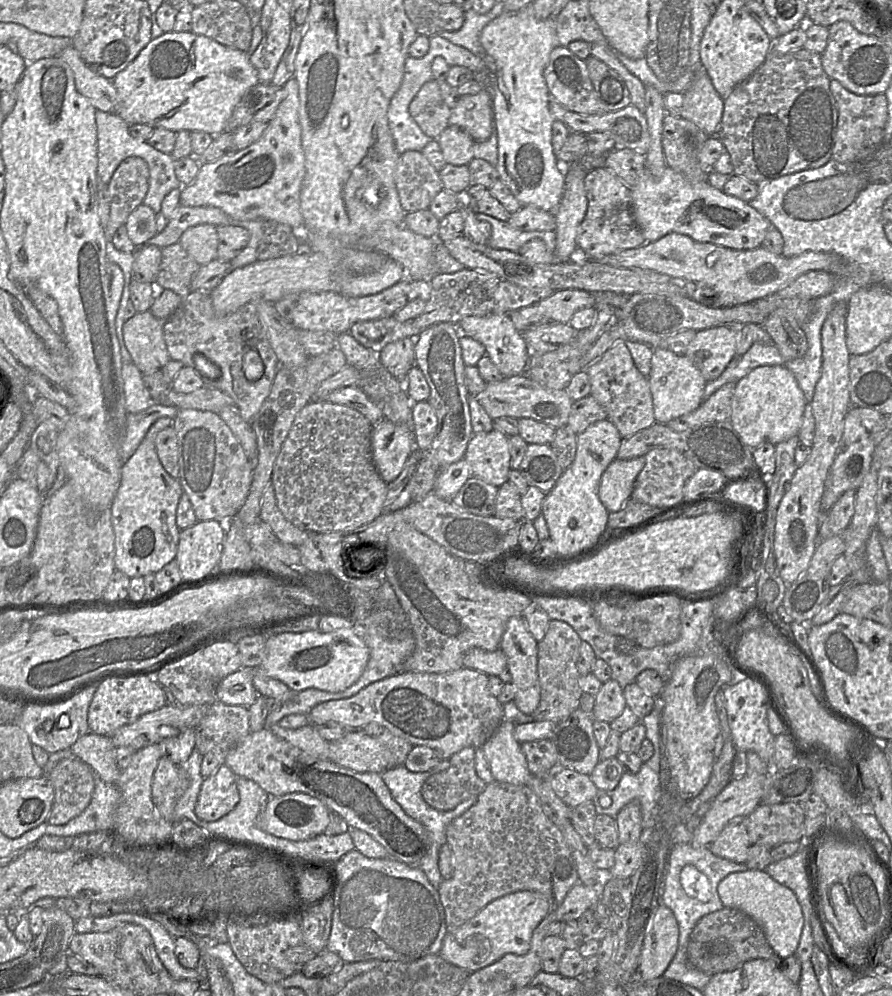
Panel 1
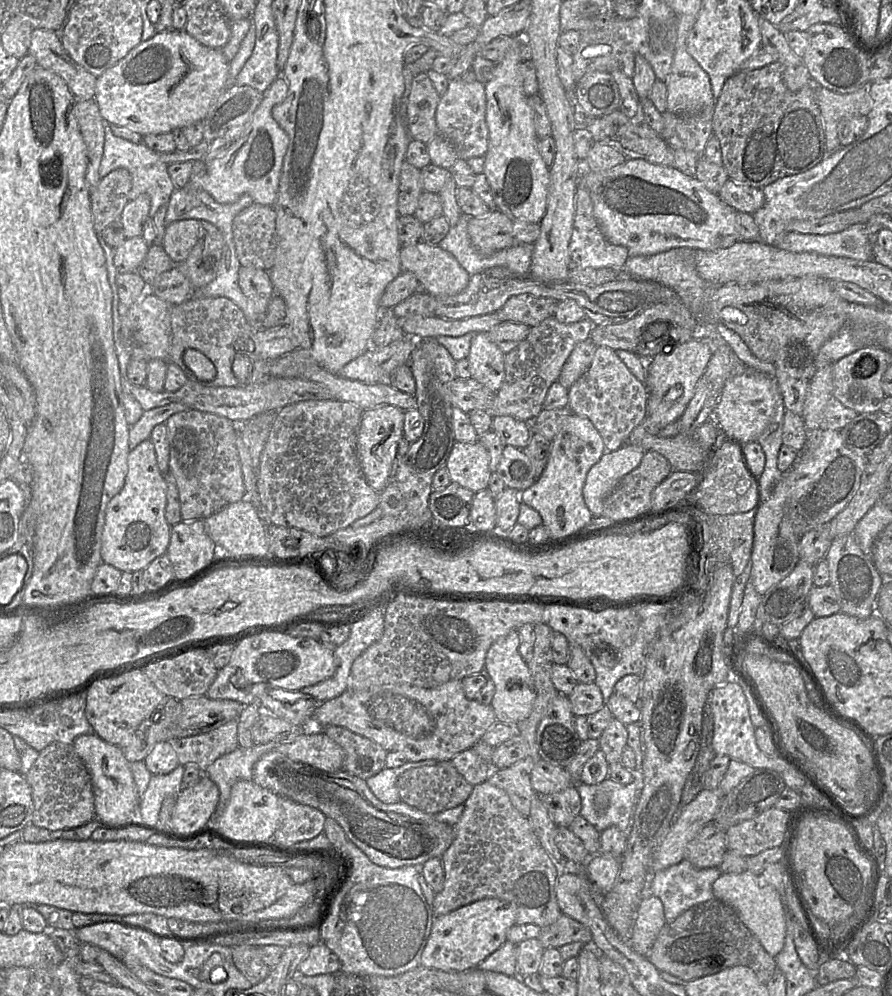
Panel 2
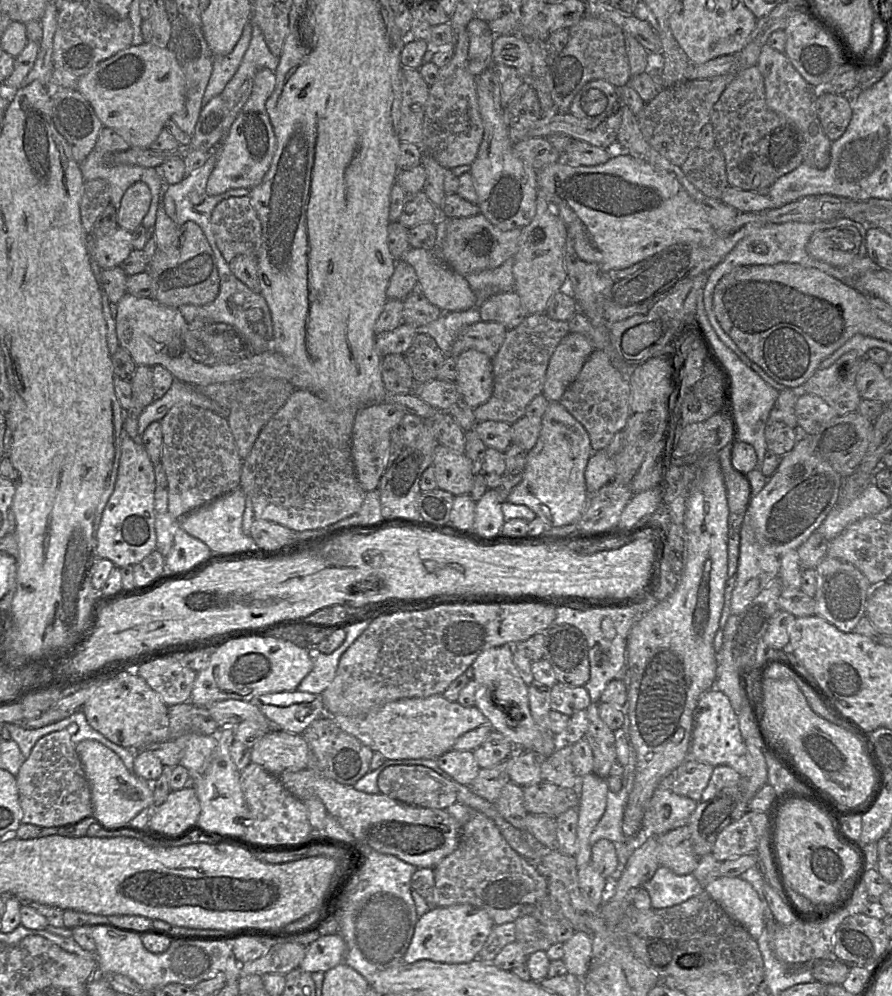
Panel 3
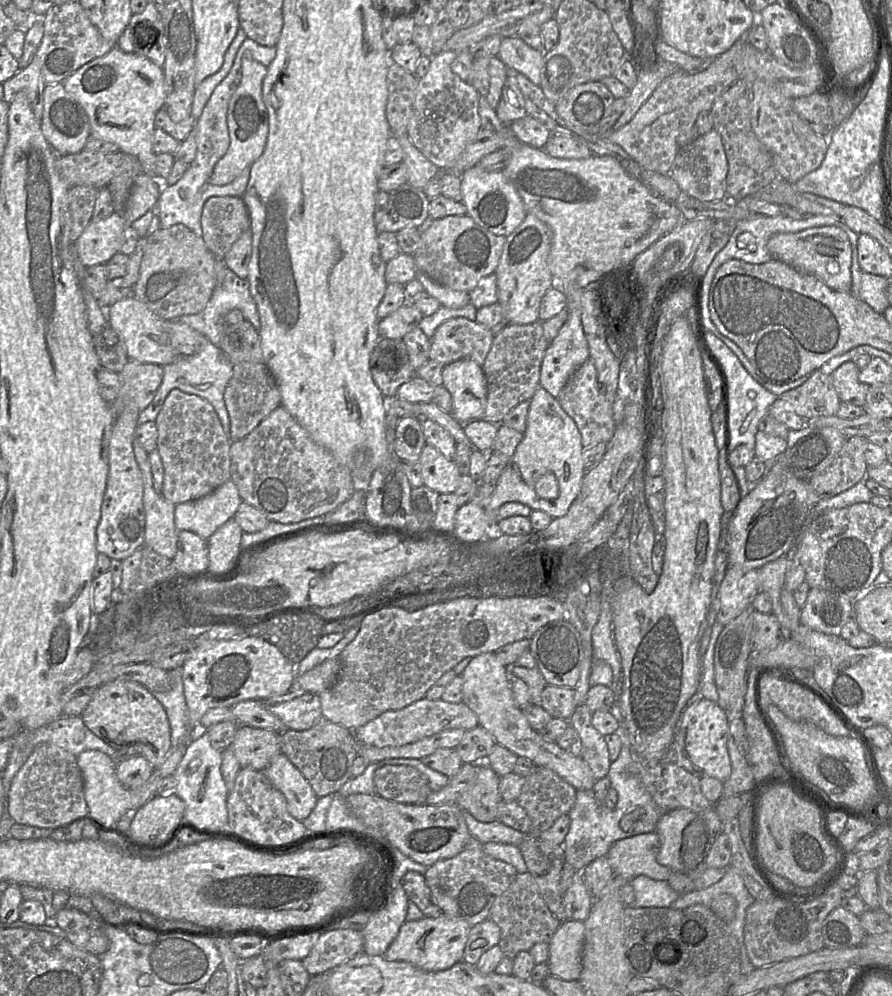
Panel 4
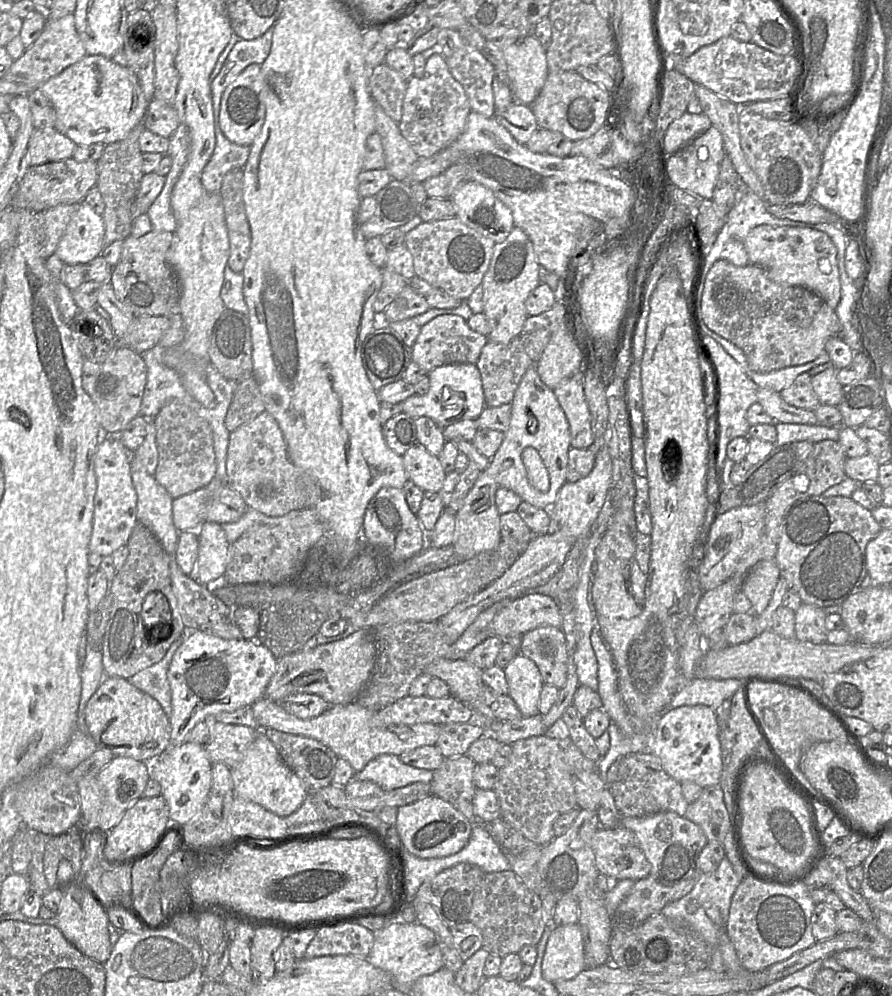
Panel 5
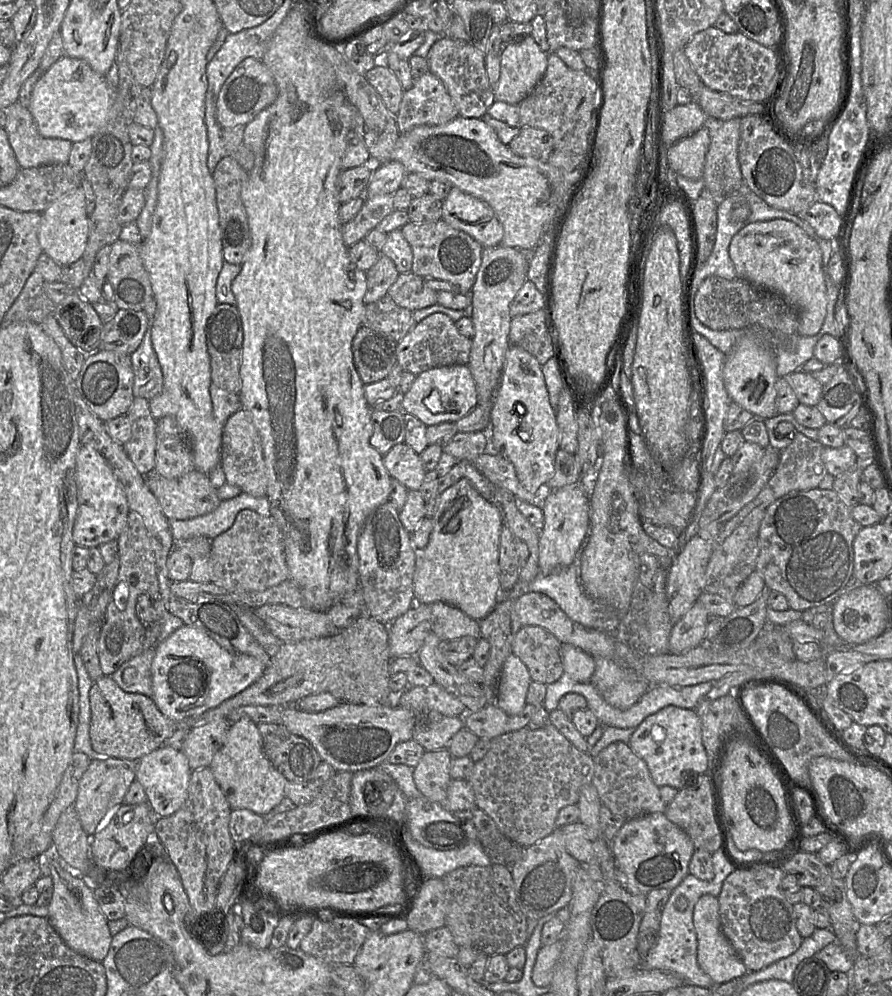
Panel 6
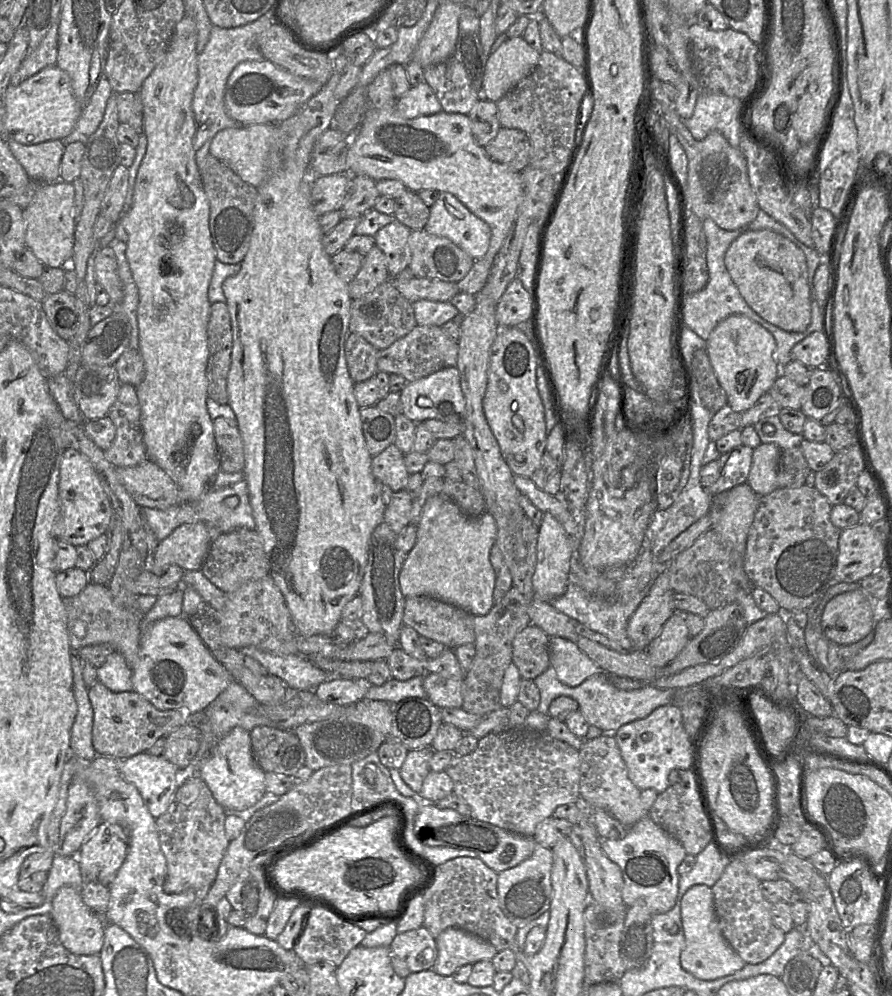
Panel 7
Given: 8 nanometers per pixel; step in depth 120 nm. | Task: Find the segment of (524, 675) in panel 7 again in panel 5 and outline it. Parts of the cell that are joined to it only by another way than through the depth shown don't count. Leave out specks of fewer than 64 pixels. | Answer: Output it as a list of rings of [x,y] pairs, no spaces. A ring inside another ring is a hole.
[[[543,625],[521,636],[520,652],[540,671],[545,684],[561,688],[568,672],[568,651],[562,628]]]

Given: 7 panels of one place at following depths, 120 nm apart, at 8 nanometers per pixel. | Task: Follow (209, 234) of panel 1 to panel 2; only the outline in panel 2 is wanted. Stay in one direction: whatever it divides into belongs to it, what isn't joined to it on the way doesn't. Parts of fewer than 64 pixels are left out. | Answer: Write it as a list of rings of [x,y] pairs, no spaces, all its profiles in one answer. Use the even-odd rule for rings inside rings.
[[[199,220],[174,221],[165,226],[161,246],[170,259],[178,264],[187,258],[200,237],[201,223]]]

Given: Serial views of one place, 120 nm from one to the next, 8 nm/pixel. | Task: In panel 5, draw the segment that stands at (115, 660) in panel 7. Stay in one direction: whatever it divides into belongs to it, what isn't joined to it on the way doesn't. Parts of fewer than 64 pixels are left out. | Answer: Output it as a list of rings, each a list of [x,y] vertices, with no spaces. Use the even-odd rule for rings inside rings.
[[[182,635],[181,638],[176,639],[172,643],[165,656],[159,662],[127,678],[129,683],[156,699],[168,718],[172,714],[172,703],[167,673],[173,655],[183,640]]]

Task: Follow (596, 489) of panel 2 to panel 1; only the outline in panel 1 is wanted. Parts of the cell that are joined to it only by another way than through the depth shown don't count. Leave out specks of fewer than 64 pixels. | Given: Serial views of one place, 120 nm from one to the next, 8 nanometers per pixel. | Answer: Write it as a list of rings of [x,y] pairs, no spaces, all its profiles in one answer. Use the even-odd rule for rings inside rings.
[[[639,456],[632,459],[615,458],[607,466],[601,476],[598,496],[609,513],[626,506],[644,464],[644,456]]]

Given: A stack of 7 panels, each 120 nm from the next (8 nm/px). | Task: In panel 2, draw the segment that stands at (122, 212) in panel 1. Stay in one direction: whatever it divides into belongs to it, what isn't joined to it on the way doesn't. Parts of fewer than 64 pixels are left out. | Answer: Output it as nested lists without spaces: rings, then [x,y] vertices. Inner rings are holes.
[[[120,168],[102,177],[98,186],[90,191],[90,208],[93,228],[97,234],[112,221],[120,219],[123,208],[129,201],[132,178],[127,169]]]

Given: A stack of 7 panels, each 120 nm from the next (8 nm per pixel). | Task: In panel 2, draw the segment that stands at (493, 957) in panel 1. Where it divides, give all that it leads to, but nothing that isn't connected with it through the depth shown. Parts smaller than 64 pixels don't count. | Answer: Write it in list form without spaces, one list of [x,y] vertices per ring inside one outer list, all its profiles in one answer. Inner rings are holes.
[[[496,898],[475,901],[448,914],[436,916],[420,965],[447,972],[475,968],[507,941],[506,933],[516,924],[515,920],[515,907]]]

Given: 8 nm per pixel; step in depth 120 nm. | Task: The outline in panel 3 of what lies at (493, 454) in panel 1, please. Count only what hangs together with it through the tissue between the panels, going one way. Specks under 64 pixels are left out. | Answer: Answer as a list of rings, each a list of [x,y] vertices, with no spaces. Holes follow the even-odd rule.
[[[439,444],[434,452],[432,466],[435,469],[437,488],[454,496],[469,495],[475,473],[472,462],[464,453],[456,453]]]

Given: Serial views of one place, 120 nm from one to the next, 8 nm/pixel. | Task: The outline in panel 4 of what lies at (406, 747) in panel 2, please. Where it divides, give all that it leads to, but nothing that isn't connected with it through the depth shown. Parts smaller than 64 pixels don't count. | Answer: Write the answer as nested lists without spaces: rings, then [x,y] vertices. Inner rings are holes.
[[[422,698],[401,709],[386,711],[352,731],[361,744],[375,747],[395,747],[418,741],[445,729],[469,730],[478,725],[477,715],[463,702],[450,703],[441,699]]]

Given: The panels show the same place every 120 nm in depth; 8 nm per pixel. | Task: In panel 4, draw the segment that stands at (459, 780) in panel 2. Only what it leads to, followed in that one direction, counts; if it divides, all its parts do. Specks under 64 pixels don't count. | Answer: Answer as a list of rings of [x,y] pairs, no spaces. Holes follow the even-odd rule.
[[[384,765],[374,774],[376,794],[393,802],[425,804],[433,792],[427,778],[407,765]]]

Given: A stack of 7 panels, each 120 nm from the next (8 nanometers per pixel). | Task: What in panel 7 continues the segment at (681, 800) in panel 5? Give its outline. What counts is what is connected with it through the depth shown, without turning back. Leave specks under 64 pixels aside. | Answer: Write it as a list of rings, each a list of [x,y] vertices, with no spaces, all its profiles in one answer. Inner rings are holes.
[[[611,732],[591,740],[583,740],[578,749],[580,757],[580,782],[579,791],[582,802],[611,814],[627,827],[631,827],[648,816],[649,808],[646,808],[641,799],[641,790],[630,780],[628,770],[622,759],[620,750]]]

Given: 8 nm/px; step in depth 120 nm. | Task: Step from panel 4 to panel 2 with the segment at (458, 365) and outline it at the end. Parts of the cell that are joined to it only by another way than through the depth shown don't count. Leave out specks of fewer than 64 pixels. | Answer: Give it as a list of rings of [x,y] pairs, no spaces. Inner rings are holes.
[[[486,332],[476,333],[467,357],[471,378],[496,393],[505,377],[504,357],[505,354],[489,339]]]

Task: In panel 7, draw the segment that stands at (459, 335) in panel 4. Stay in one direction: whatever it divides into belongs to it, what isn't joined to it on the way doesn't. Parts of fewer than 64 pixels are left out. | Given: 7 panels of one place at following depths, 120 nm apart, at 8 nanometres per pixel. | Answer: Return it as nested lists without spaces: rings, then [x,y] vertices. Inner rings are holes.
[[[416,325],[404,337],[378,352],[378,372],[396,373],[402,375],[408,382],[429,376],[446,367],[456,367],[458,358],[458,343],[449,338],[440,326]]]

